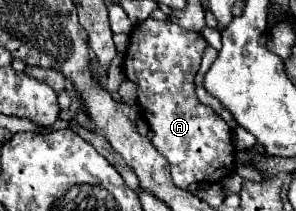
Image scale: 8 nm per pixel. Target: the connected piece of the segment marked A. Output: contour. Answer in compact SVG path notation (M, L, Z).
M148 17L132 29L126 49L124 73L138 85L138 105L154 131L152 145L168 159L172 181L182 189L194 183L220 183L234 169L230 127L210 107L204 107L194 93L194 75L200 69L206 45L196 31Z

